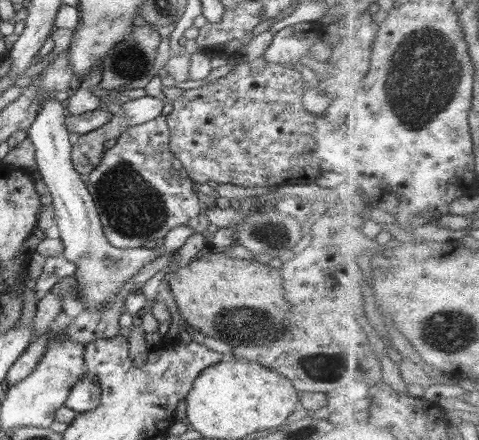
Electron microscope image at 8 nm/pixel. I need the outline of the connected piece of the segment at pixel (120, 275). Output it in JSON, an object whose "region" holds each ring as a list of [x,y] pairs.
{"region":[[[68,50],[62,52],[48,64],[40,74],[41,87],[39,94],[43,99],[40,111],[34,123],[30,125],[27,135],[35,148],[35,159],[40,175],[50,191],[55,223],[60,232],[60,241],[64,245],[64,257],[76,265],[74,277],[78,282],[77,297],[85,309],[100,309],[105,303],[114,299],[124,283],[143,267],[161,256],[158,248],[118,249],[114,247],[103,232],[97,205],[87,188],[85,178],[75,171],[71,161],[73,136],[66,130],[67,111],[61,101],[51,93],[54,90],[64,91],[73,76]]]}

